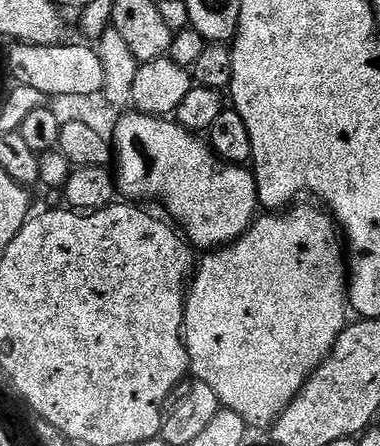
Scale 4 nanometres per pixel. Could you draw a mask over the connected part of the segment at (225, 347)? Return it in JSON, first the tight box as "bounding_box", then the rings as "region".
{"bounding_box":[184,203,350,429],"region":[[[315,203],[303,204],[277,211],[275,214],[261,215],[252,221],[252,227],[234,243],[201,255],[188,285],[188,294],[184,302],[184,345],[188,351],[188,367],[191,375],[197,380],[206,380],[210,390],[218,394],[221,405],[234,410],[234,414],[238,414],[253,429],[264,427],[267,429],[276,423],[278,417],[286,410],[288,403],[299,394],[304,383],[312,377],[317,366],[332,352],[334,342],[342,335],[350,320],[349,270],[342,233],[336,221],[332,219],[331,212]]]}

